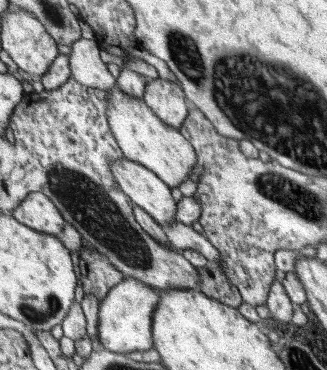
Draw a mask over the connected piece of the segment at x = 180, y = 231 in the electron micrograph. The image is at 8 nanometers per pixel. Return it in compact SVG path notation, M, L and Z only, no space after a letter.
M175 221L172 225L164 227L168 234L170 245L178 251L194 249L204 255L216 268L222 262L222 255L218 248L203 234L191 226Z

